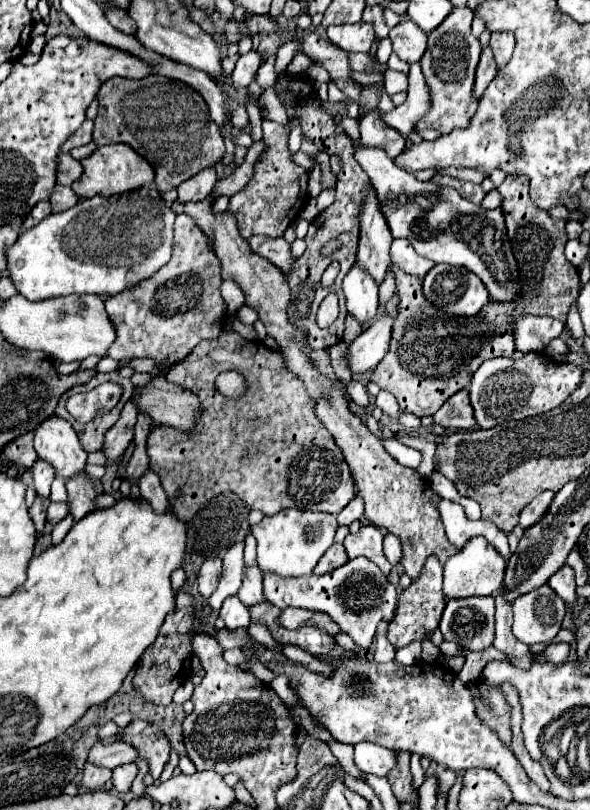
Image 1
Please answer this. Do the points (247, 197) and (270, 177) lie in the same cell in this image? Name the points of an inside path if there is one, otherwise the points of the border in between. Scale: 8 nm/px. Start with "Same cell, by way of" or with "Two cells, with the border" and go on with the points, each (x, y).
Same cell, by way of (257, 186)

